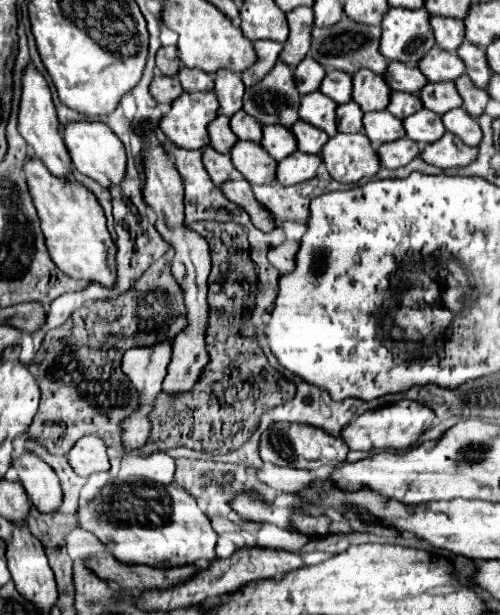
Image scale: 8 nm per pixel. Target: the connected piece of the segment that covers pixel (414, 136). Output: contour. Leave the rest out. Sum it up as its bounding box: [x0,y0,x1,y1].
[402,110,444,144]

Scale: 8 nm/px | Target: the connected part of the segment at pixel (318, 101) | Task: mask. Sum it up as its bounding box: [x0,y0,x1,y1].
[298,92,336,136]

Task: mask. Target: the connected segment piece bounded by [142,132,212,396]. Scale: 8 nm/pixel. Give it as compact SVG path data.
M152 132L146 136L144 144L144 166L146 166L146 184L144 184L144 200L146 204L156 212L156 230L160 236L174 248L172 258L172 276L178 282L178 286L184 292L184 304L186 304L186 328L174 338L172 344L172 360L168 364L168 376L164 380L164 392L174 396L182 392L190 392L200 376L204 366L208 364L210 356L206 350L206 328L212 306L208 304L208 274L210 274L210 248L208 242L194 230L184 226L184 186L182 178L176 172L172 160L162 150L160 142Z

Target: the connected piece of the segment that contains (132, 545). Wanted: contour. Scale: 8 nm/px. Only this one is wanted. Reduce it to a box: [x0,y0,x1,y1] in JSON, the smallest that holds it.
[78,480,218,568]

